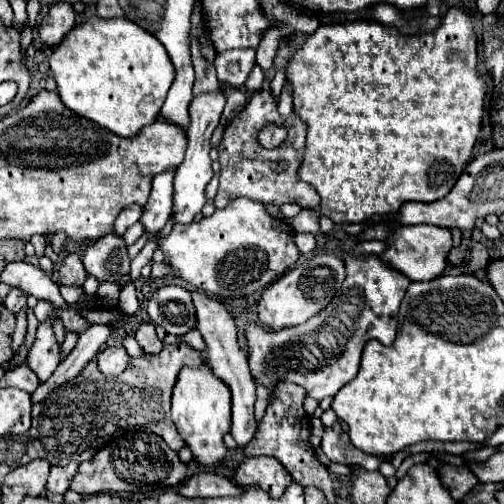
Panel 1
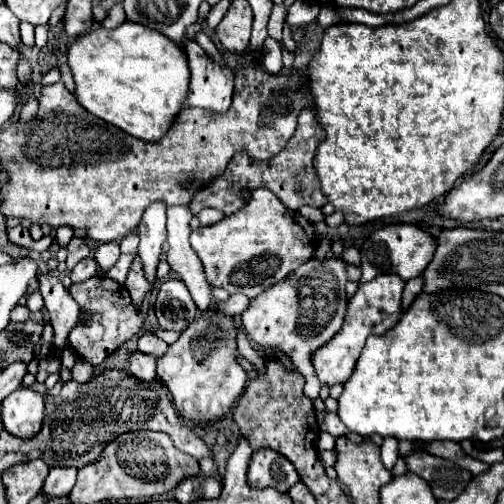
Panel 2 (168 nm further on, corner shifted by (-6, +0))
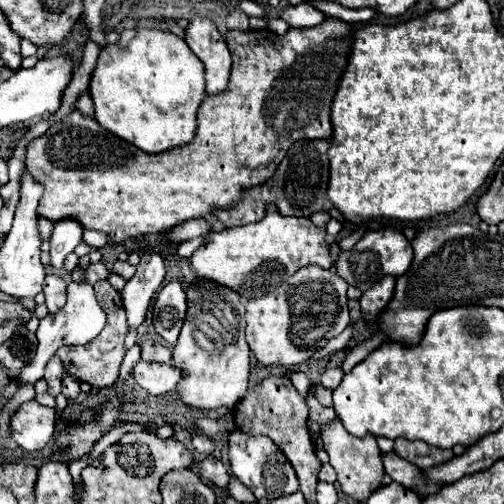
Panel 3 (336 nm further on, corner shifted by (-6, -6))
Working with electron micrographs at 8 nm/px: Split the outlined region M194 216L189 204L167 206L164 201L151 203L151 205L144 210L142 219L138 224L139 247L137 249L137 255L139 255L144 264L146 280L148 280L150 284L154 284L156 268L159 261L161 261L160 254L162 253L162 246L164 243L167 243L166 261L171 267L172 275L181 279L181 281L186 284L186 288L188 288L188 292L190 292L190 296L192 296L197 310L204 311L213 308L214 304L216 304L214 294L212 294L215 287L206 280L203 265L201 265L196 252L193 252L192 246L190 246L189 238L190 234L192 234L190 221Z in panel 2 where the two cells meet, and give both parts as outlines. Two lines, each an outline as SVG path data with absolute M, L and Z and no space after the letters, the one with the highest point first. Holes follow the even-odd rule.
M164 201L151 203L144 210L137 232L139 236L137 255L144 264L146 280L154 284L156 268L161 261L162 246L167 242L167 205Z
M183 204L178 206L167 206L167 245L168 250L166 253L166 261L171 267L171 273L174 277L181 279L186 284L190 296L194 300L194 304L197 306L197 310L204 311L213 308L215 302L214 294L212 294L215 287L208 283L206 280L206 274L203 271L203 265L201 265L200 259L197 257L196 252L193 252L192 246L190 246L190 234L192 229L190 228L190 221L194 217L191 206L189 204Z

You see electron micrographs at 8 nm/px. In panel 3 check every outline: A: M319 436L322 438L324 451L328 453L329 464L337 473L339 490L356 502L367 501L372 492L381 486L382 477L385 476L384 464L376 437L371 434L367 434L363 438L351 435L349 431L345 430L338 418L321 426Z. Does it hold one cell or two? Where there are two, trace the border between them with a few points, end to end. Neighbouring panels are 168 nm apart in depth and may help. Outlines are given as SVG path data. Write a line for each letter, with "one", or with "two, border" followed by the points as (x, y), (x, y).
A: one

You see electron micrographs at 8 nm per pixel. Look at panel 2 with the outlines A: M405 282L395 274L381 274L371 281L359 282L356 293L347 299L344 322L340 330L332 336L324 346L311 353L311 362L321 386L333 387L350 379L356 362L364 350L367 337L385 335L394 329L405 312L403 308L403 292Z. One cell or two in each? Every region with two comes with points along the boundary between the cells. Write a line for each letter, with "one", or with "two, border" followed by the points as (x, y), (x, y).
A: one

